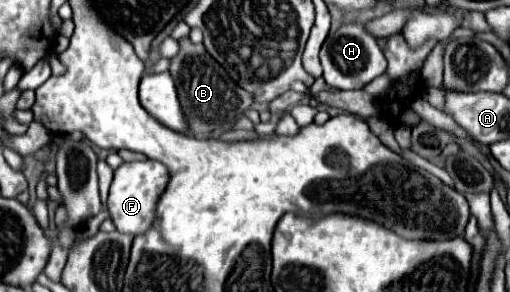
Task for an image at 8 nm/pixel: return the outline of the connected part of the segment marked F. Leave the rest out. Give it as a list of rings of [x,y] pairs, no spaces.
[[[143,160],[143,162],[121,164],[115,170],[115,178],[107,200],[107,208],[111,212],[111,220],[115,228],[123,234],[133,234],[133,236],[149,230],[155,218],[155,204],[163,194],[163,190],[167,188],[167,182],[169,182],[169,172],[161,162]]]

